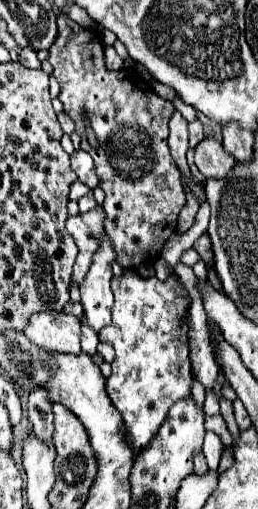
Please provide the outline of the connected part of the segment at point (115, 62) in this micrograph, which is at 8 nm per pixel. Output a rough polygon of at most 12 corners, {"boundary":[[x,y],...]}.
{"boundary":[[113,46],[105,47],[104,60],[108,70],[124,66]]}

